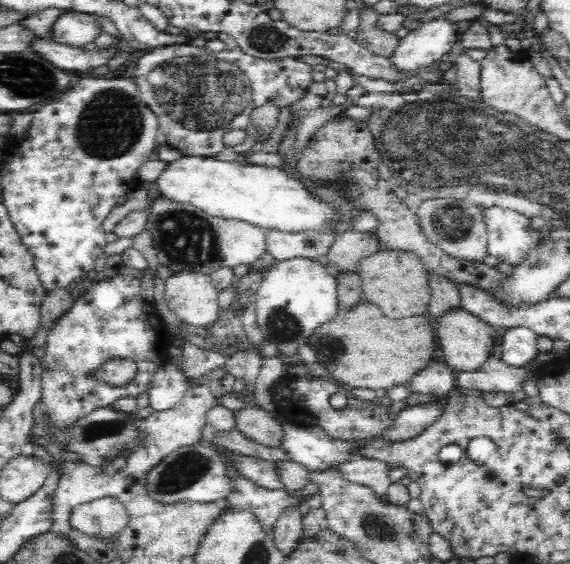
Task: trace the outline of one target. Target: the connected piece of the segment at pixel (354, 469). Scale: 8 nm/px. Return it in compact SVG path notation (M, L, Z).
M361 456L347 461L345 465L337 465L335 470L341 470L353 482L371 486L377 497L387 499L388 487L392 484L389 476L391 468L389 462Z

